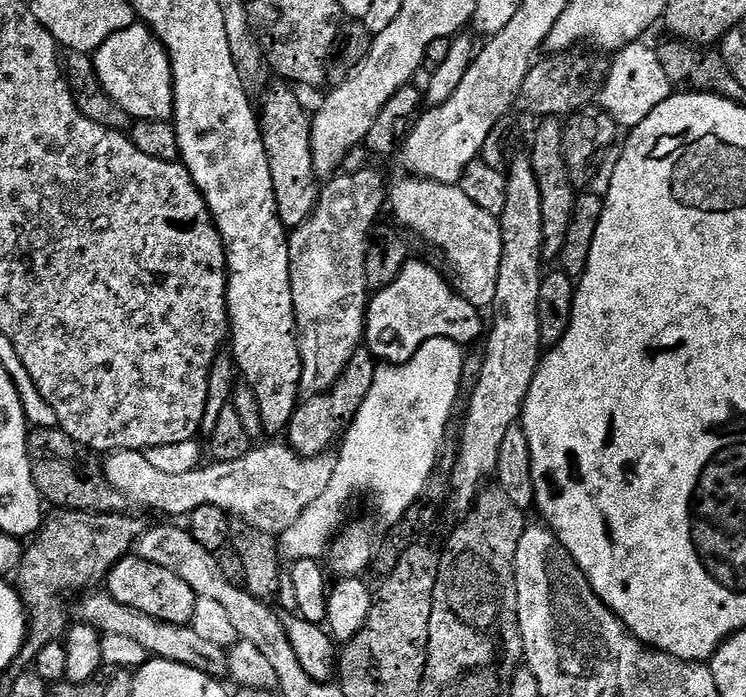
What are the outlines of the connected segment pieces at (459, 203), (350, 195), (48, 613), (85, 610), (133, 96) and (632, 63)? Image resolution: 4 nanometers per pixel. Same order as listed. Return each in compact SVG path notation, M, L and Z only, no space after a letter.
M403 178L390 188L390 212L397 216L412 232L417 232L428 244L433 244L448 259L450 267L456 271L456 280L460 283L459 295L466 302L481 310L491 309L494 302L494 290L498 290L498 266L502 262L502 234L497 217L478 210L462 189L454 184L439 184L433 180Z
M356 172L353 176L337 174L321 187L320 197L312 217L289 235L290 250L290 290L294 298L296 315L296 341L302 358L302 378L300 379L301 397L317 396L344 372L364 339L364 316L368 312L370 289L366 282L364 267L368 253L369 239L377 227L376 219L386 208L386 184L376 172Z
M60 510L52 515L45 519L36 535L31 537L29 544L32 545L29 548L27 545L23 549L19 569L14 576L15 583L18 585L20 601L28 610L28 637L25 638L22 650L16 655L11 666L11 671L16 674L31 669L35 665L38 653L45 646L65 639L70 627L70 605L81 594L88 594L99 589L107 581L112 567L123 556L129 555L135 549L137 540L140 539L146 529L145 522L135 520L134 517L128 516L129 514L124 512L70 512Z
M96 590L85 595L75 605L74 616L79 623L89 624L104 636L119 634L122 638L130 638L133 642L138 642L138 646L142 646L142 650L146 650L149 657L178 662L182 666L190 666L190 670L198 670L213 678L228 676L228 652L225 648L213 646L199 634L194 634L190 626L155 620L150 618L150 614L142 614L142 610L122 606L122 602L109 596L107 591Z
M133 22L126 30L118 30L114 38L106 42L94 53L96 73L110 98L133 121L167 121L172 115L174 86L172 85L172 67L168 51L162 42L143 22Z
M639 40L628 44L611 59L606 79L598 95L598 104L614 118L617 127L631 130L640 125L658 105L668 100L671 94L671 84L655 49Z

